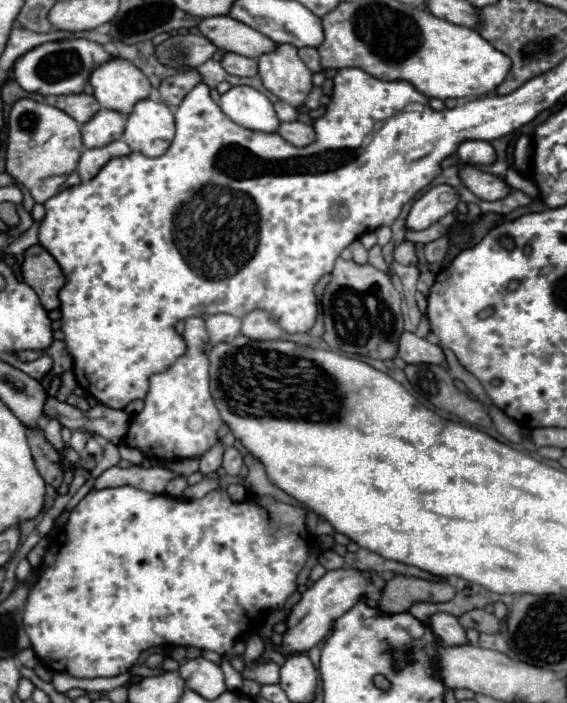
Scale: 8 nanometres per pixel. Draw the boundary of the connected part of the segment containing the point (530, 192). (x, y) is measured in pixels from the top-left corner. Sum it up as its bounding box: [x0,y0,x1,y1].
[505,167,540,199]

